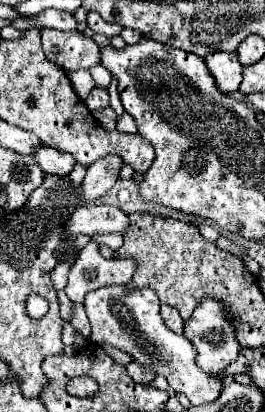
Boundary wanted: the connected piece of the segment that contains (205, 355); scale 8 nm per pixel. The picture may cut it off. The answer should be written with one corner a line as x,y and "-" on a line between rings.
204,297
198,307
194,309
192,317
184,325
184,335
192,341
192,345
198,349
198,365
202,371
208,373
222,373
232,361
236,361
240,353
240,343
236,339
236,325
232,323
228,311
224,309
224,303
216,297

